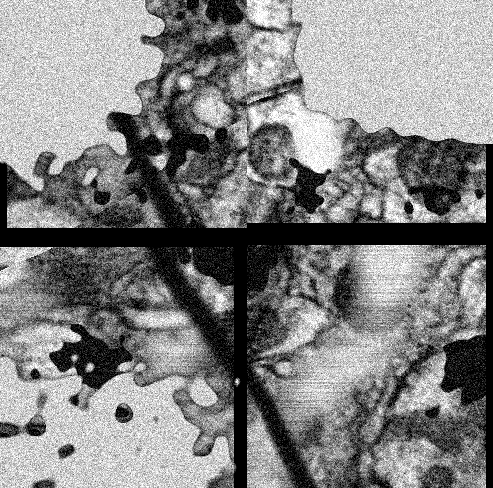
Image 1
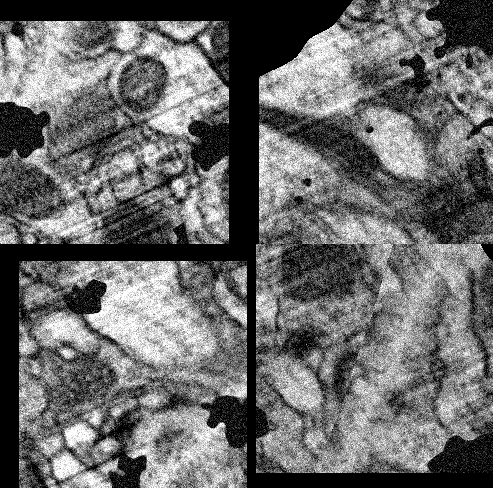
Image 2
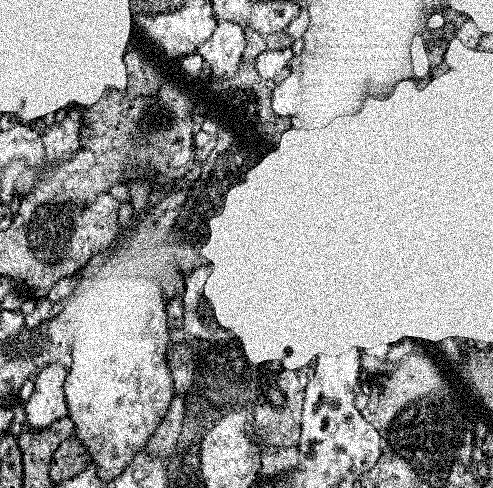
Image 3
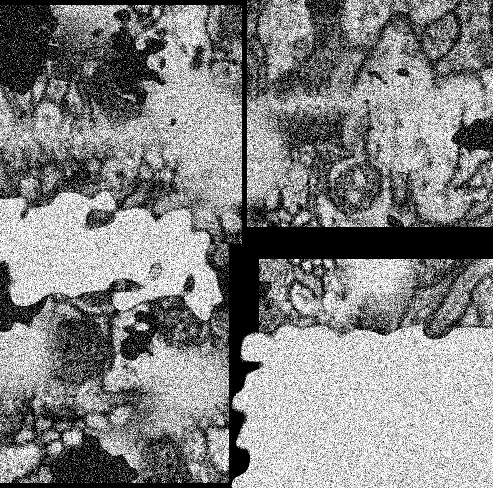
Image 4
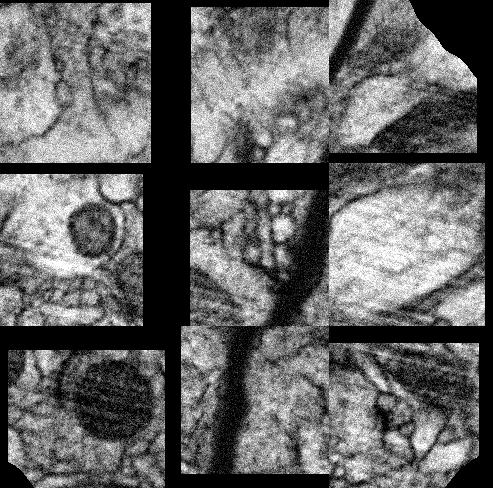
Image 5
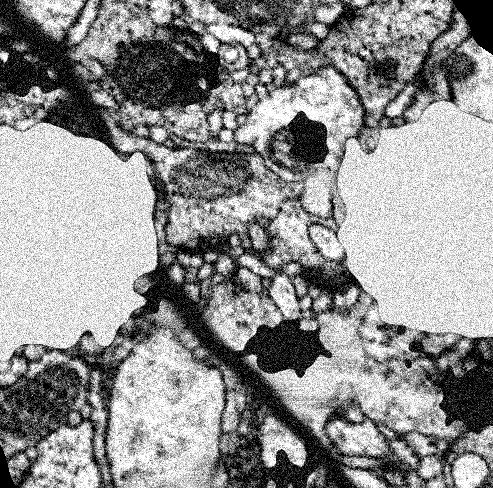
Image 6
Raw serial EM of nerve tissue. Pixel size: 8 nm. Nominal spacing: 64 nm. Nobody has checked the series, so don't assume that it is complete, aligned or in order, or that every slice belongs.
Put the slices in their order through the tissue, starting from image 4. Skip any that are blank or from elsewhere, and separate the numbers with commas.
4, 3, 2, 1, 5, 6

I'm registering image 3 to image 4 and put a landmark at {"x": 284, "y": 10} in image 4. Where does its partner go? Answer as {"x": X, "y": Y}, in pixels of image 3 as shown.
{"x": 232, "y": 473}

